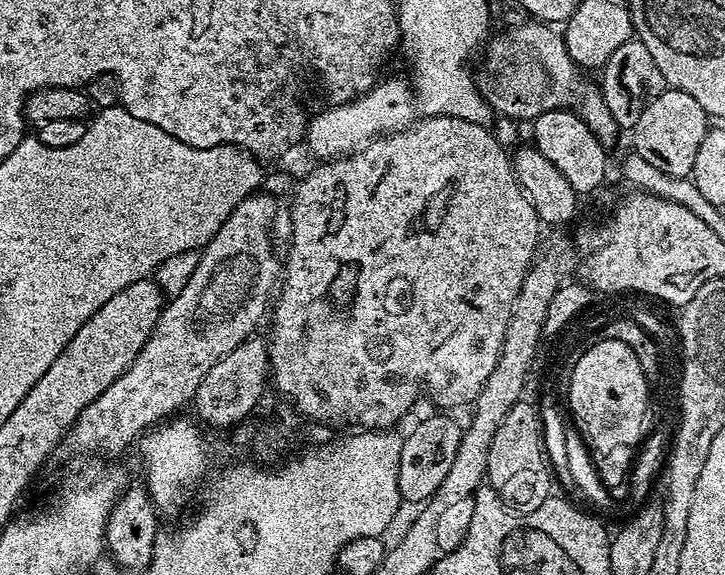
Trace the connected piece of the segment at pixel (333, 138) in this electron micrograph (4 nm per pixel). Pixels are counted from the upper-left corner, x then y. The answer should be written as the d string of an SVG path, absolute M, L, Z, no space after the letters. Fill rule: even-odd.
M381 79L363 96L347 104L325 107L317 111L308 121L306 145L320 162L339 160L341 156L349 156L357 148L375 140L378 134L401 132L417 119L418 108L414 103L414 92L409 81Z

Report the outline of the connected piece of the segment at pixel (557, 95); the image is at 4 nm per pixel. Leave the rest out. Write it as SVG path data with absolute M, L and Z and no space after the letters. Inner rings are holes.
M528 22L532 24L520 24L501 36L493 35L487 41L488 53L484 56L484 65L480 72L475 73L476 87L480 89L482 98L488 103L493 113L501 117L508 117L517 122L535 122L542 114L546 114L555 108L566 108L583 118L586 126L590 126L593 134L606 146L612 146L618 135L618 129L614 122L614 114L610 114L610 106L606 106L604 93L600 91L599 83L591 84L583 80L581 69L572 61L566 50L566 42L563 35L553 25L547 22Z

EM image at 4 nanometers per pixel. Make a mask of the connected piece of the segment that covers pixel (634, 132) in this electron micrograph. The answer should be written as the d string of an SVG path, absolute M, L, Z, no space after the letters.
M665 87L663 92L659 92L655 98L648 101L646 110L642 110L642 118L638 118L636 125L630 129L631 147L663 175L691 177L694 157L698 155L698 146L702 146L702 138L706 138L709 127L709 114L706 110L702 110L702 106L698 106L695 98L690 98L690 94L677 88Z

